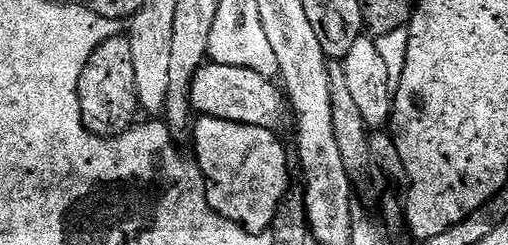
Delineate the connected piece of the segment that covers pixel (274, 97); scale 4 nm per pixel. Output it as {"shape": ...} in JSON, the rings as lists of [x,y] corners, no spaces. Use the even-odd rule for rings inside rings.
{"shape":[[[212,60],[206,61],[199,72],[195,72],[189,99],[198,115],[267,128],[274,132],[280,131],[285,117],[288,119],[291,114],[285,91],[274,79],[259,76],[259,72],[251,68],[219,64]]]}

